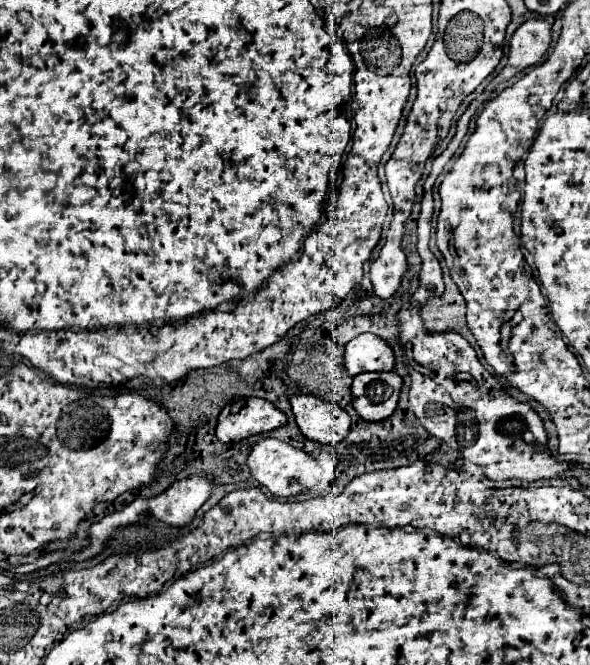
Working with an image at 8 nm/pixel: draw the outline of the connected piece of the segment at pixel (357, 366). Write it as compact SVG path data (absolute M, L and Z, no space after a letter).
M360 334L346 344L344 360L350 376L362 372L390 372L394 368L394 350L376 334Z

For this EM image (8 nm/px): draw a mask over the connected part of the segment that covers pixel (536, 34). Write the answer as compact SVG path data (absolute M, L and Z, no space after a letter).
M530 18L530 20L526 20L516 32L514 32L514 36L512 36L512 40L510 40L510 56L508 56L508 64L506 64L506 68L488 84L488 88L468 106L468 110L462 114L462 118L458 120L458 132L456 132L456 136L452 138L452 142L448 144L448 148L434 160L434 164L432 164L432 172L442 172L442 168L444 168L444 164L452 158L452 154L458 150L458 146L460 146L460 142L462 142L462 138L466 136L466 132L468 132L468 124L470 124L470 118L476 114L476 110L484 104L484 102L488 102L490 100L490 96L492 96L492 92L494 92L494 88L498 86L498 84L502 84L502 82L508 82L510 78L514 78L514 76L518 76L520 72L524 72L524 70L528 70L530 66L534 66L534 64L538 64L540 62L540 58L546 54L546 50L550 48L550 42L552 42L552 26L546 22L546 20L542 20L542 18Z

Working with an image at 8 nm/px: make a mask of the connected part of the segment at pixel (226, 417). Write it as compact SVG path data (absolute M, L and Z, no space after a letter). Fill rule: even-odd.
M238 398L228 404L218 418L216 436L220 442L240 442L252 434L276 430L286 424L286 416L268 400Z

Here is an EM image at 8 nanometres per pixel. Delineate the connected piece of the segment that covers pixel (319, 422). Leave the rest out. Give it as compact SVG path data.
M306 394L294 396L290 404L296 416L296 424L306 438L322 444L338 444L346 440L352 418L338 404Z

